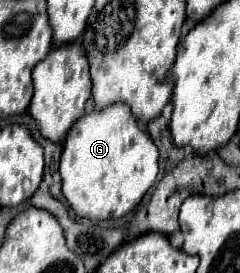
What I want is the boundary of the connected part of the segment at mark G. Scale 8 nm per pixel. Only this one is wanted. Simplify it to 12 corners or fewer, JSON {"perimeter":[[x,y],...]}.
{"perimeter":[[116,102],[68,130],[62,192],[78,216],[122,218],[158,148]]}

